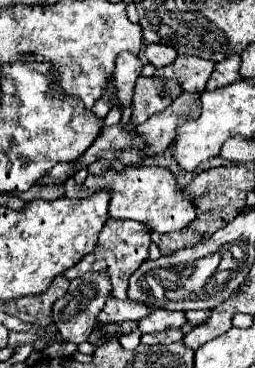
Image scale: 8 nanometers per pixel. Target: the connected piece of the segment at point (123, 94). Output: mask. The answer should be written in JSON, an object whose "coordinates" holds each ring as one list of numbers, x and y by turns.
{"coordinates":[[123,51,117,57,115,71,113,71,113,77,115,77,115,97,113,97,113,103,119,101,123,109,131,103,133,87,135,87,135,81,139,77,141,69,143,69,143,61,137,55,131,55,131,53]]}

